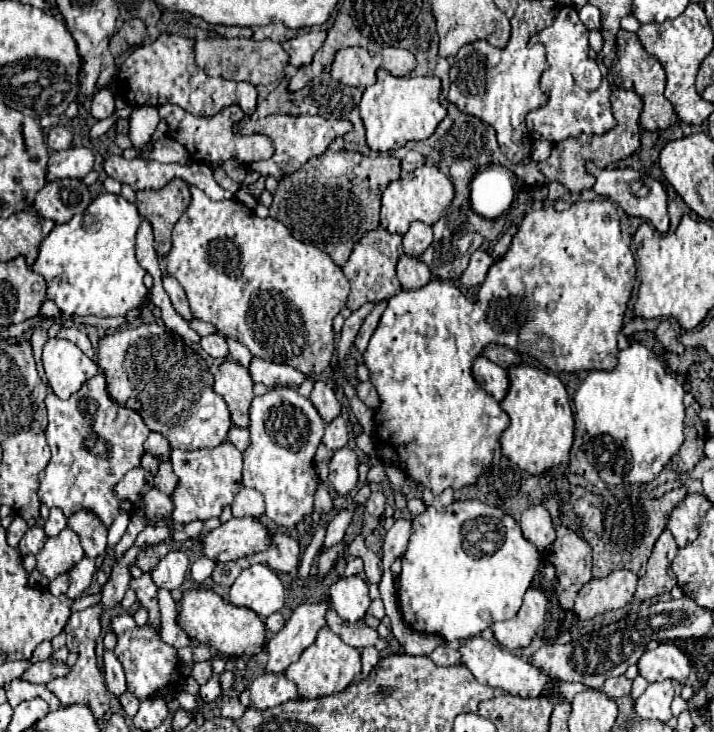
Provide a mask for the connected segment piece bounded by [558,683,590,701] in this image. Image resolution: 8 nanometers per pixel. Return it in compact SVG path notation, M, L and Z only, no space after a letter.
M562 683L562 689L558 689L558 691L560 691L568 701L572 701L576 693L586 691L586 689L590 689L590 687L588 687L588 685L582 685L582 683Z

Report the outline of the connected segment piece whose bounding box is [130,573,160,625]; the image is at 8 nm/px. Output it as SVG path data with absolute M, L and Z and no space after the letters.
M142 573L142 577L130 581L130 587L136 591L138 599L142 601L142 607L148 609L150 623L152 625L160 625L160 609L158 609L158 599L156 599L158 587L154 585L152 577L148 573Z

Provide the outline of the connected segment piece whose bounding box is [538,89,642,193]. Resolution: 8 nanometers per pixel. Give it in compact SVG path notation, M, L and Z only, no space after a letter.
M612 89L610 95L610 103L612 103L612 115L618 121L618 125L604 135L589 135L582 133L576 138L568 138L566 141L554 143L550 157L546 161L538 163L538 169L544 173L544 177L548 181L556 181L562 183L564 187L570 189L570 193L582 193L586 189L592 189L594 185L594 177L586 173L585 165L587 161L592 161L604 169L608 165L630 157L638 147L640 147L640 111L642 111L642 99L634 93L634 91L620 91L620 89Z

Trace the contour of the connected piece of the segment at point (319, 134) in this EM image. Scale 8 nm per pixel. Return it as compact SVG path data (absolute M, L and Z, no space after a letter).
M270 115L270 117L258 119L258 121L250 121L248 125L244 125L244 129L248 129L250 133L268 135L272 139L272 143L274 143L274 149L276 149L274 155L268 161L252 163L250 169L258 171L262 177L268 177L272 173L272 177L276 177L280 181L284 175L290 175L290 173L298 171L310 157L316 157L316 155L324 153L328 149L328 145L338 135L344 135L344 133L352 131L352 125L350 125L350 121L344 121L344 119L330 121L330 119L324 119L324 117L310 117L310 115L304 115L304 117Z

